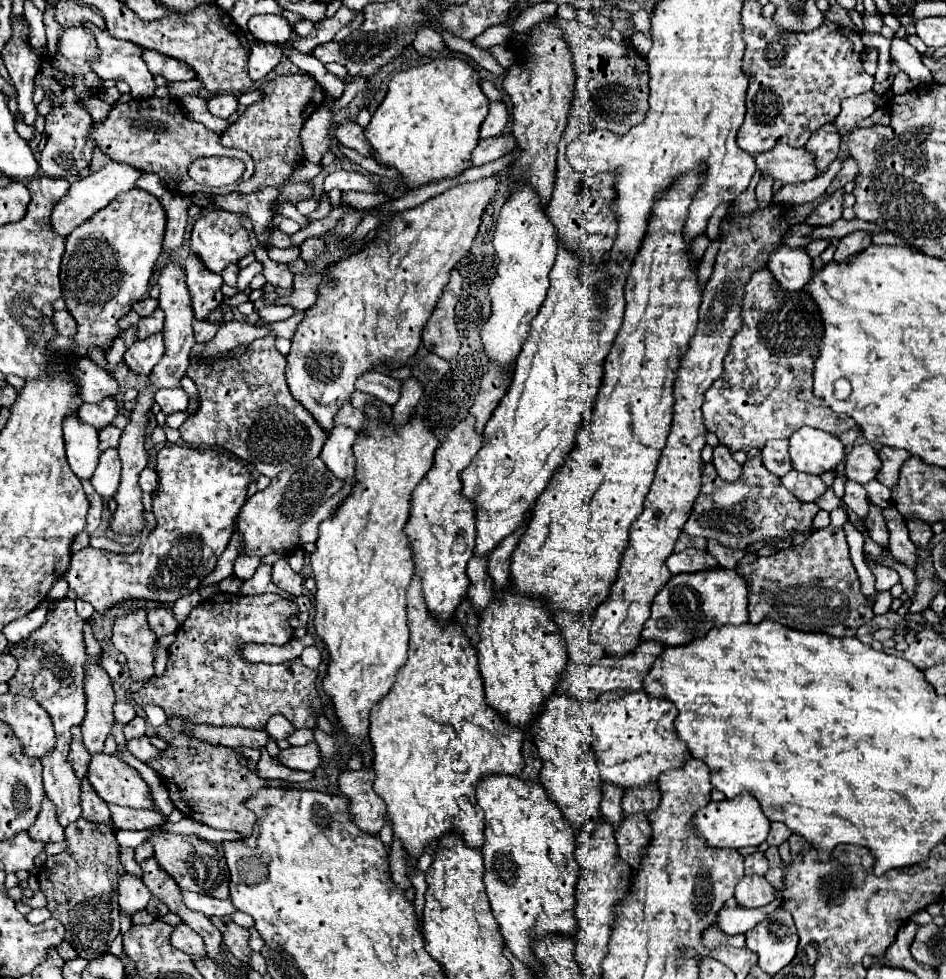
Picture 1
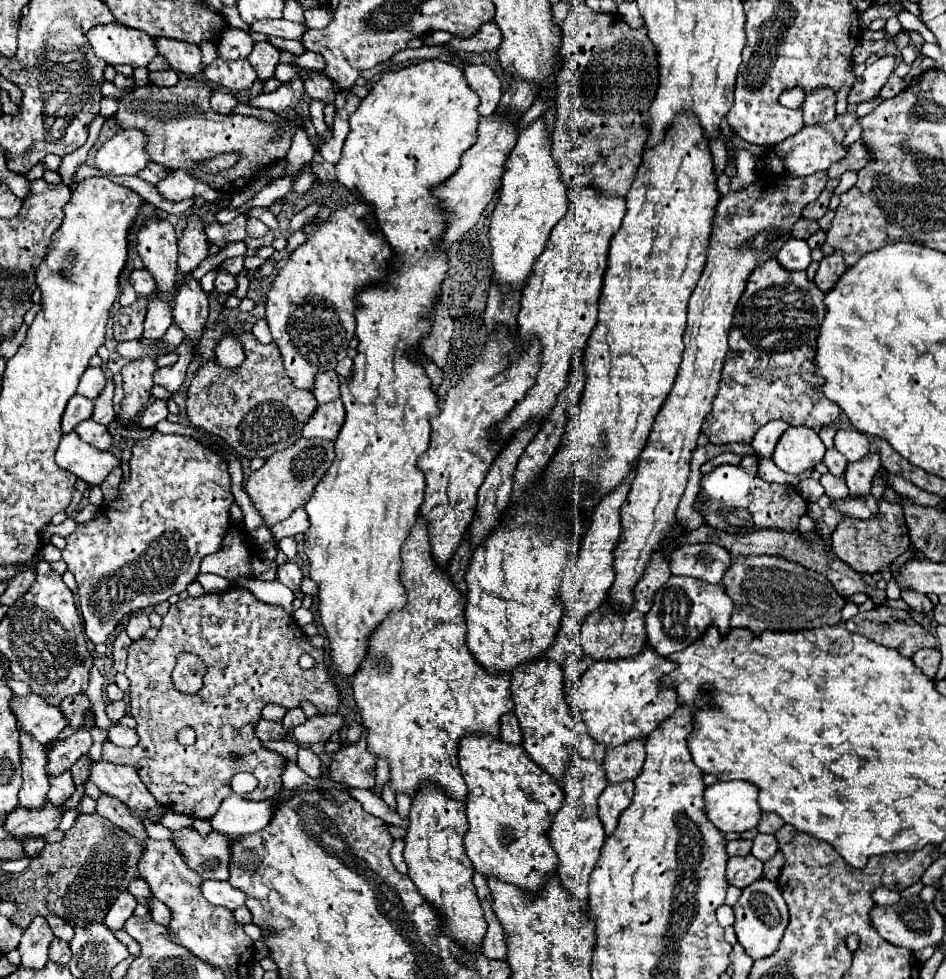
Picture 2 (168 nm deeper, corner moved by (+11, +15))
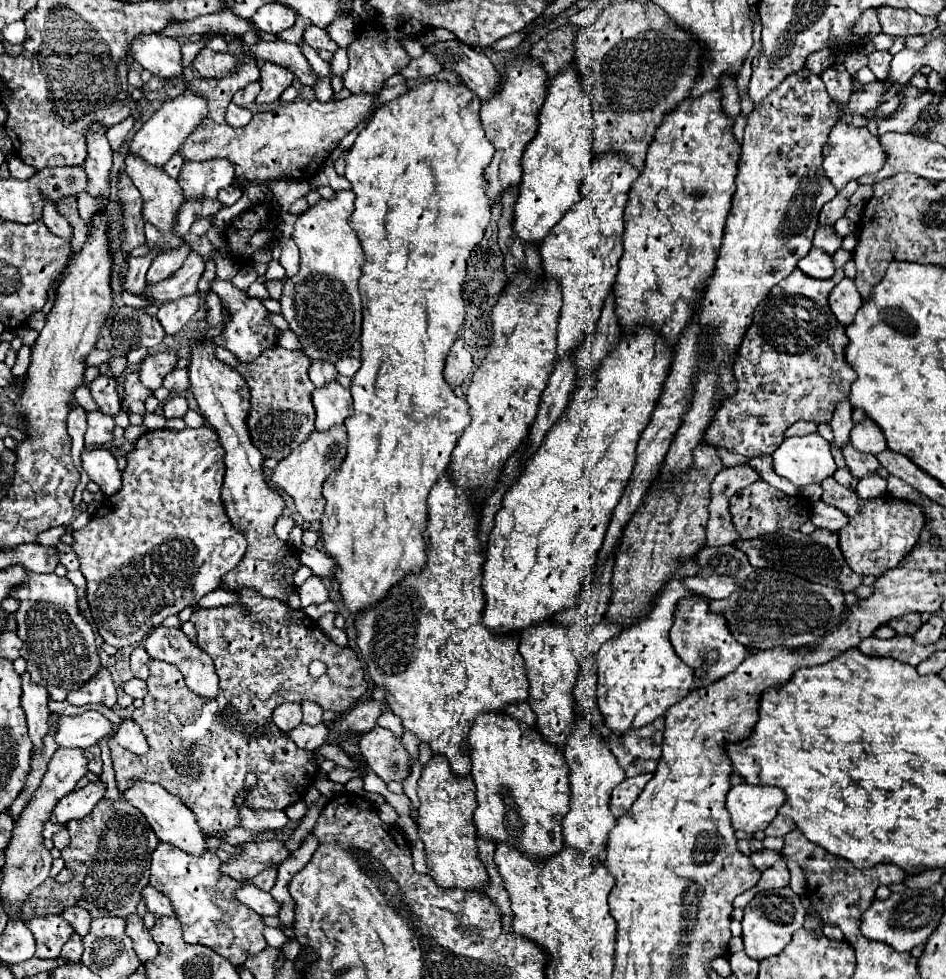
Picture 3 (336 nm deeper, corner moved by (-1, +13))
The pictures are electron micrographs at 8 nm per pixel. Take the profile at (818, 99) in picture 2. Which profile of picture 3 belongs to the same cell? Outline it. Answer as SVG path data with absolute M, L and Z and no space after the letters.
M833 65L827 71L821 73L821 79L829 91L829 95L835 99L839 109L845 109L851 97L851 73L845 69L845 65Z

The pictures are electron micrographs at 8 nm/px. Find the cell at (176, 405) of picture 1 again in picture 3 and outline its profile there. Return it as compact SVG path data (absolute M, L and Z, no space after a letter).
M173 369L171 373L165 375L163 387L167 387L171 393L183 395L189 387L189 371L187 369Z

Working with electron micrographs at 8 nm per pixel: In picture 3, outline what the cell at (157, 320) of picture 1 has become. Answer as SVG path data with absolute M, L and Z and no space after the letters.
M147 305L141 309L119 307L111 323L111 337L115 349L129 353L139 347L157 347L165 337L165 331L157 321L157 309L157 305Z

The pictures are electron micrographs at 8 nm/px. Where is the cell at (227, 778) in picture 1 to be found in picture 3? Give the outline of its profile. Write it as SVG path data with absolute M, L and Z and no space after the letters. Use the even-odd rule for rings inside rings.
M241 589L237 591L237 595L237 603L213 609L199 609L191 615L191 621L197 627L199 645L213 659L215 673L219 675L217 697L207 699L191 693L177 667L151 659L151 675L147 679L149 693L143 699L143 705L131 715L135 723L141 725L151 749L145 755L135 755L122 749L113 738L109 741L115 779L121 795L135 781L157 783L169 793L177 795L183 805L187 805L195 813L199 825L207 833L225 833L239 827L241 817L233 799L237 791L245 787L245 775L249 771L257 775L257 787L245 799L245 805L249 809L287 809L289 805L303 799L307 789L315 783L319 773L315 753L297 747L285 733L275 727L275 723L271 721L271 713L277 705L285 701L301 703L305 699L311 699L323 709L347 713L347 709L355 705L359 697L367 691L367 681L363 677L363 667L357 653L351 647L335 645L321 631L317 621L309 619L301 609L291 609L279 599L261 597L253 589ZM313 659L321 659L327 665L327 673L317 679L311 677L307 671Z

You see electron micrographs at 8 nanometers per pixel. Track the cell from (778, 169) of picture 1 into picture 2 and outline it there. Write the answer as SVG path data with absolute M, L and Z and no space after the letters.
M831 121L825 125L805 125L799 133L787 137L785 141L773 145L771 149L781 157L785 169L793 175L813 175L817 171L827 171L831 163L843 159L847 147L843 145L845 129L839 121Z

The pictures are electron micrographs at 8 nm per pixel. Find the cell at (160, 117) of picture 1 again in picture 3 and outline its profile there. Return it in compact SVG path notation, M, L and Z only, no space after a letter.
M231 39L229 49L235 51L235 57L243 63L235 75L227 79L195 79L189 83L189 89L199 91L207 97L211 113L209 117L187 137L185 145L179 149L183 159L187 161L207 161L207 159L229 159L235 165L235 175L243 175L247 179L309 179L317 173L323 161L333 153L337 143L351 133L359 123L367 121L375 111L377 93L367 95L351 95L341 101L299 101L283 105L283 109L275 109L273 113L253 115L251 123L233 129L225 121L225 99L233 99L233 95L247 87L251 81L259 79L259 63L251 59L251 55L243 53L241 39Z

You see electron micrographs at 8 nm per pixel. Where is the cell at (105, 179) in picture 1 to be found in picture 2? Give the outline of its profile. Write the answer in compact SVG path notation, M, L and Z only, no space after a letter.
M135 129L115 133L95 155L95 167L105 175L137 175L147 163L145 137Z

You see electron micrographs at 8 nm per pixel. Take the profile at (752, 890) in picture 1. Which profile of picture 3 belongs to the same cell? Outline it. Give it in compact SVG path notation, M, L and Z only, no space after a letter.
M763 849L763 851L757 851L757 853L753 853L751 855L751 861L755 863L755 867L759 869L759 871L765 871L765 869L769 869L775 861L779 861L779 851L771 851L771 849Z

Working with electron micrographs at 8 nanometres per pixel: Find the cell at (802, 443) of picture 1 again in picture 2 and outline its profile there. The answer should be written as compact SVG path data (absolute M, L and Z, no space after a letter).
M789 427L773 453L775 465L785 473L799 475L823 461L826 452L823 441L811 427Z

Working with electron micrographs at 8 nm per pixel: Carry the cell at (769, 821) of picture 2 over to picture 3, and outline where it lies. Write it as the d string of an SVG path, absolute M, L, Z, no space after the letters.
M777 815L773 819L773 823L765 829L765 835L773 835L773 837L785 837L787 833L791 833L793 829L797 829L795 821L789 819L789 817L783 817L783 815Z

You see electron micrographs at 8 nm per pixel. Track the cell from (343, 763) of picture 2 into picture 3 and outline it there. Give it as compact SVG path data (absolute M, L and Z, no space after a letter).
M375 727L373 731L361 735L359 749L367 761L367 767L385 783L403 781L409 775L411 755L403 747L401 739L395 737L389 729Z

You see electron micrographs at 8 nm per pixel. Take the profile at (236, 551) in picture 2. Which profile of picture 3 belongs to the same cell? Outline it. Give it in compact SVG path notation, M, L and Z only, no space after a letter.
M195 341L191 347L193 347L193 355L189 363L191 391L197 399L201 415L217 431L219 443L225 449L227 473L225 473L225 483L221 489L221 499L223 499L225 511L233 527L241 531L249 543L249 549L245 557L239 561L239 565L227 575L223 575L223 583L233 591L251 587L259 591L261 595L287 601L289 593L297 591L293 583L293 575L301 567L301 561L299 561L299 555L293 553L293 547L281 541L273 531L279 515L285 509L285 499L273 487L267 485L265 473L263 473L265 457L251 443L251 435L247 429L247 415L251 409L249 387L235 369L231 369L229 365L221 363L215 357L215 345L211 343L199 345Z

